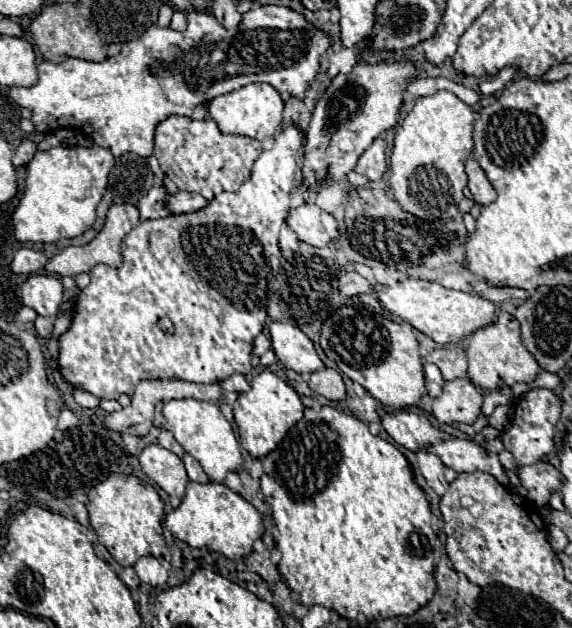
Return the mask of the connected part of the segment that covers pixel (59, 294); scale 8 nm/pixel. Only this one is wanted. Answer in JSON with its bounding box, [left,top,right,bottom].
[21,274,63,318]

